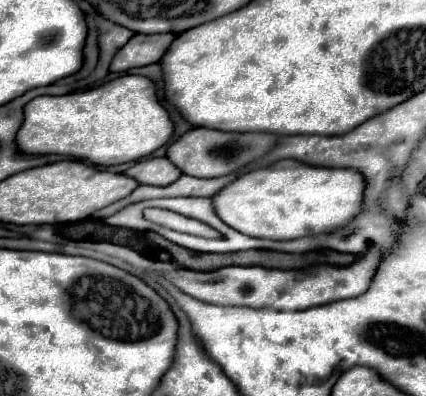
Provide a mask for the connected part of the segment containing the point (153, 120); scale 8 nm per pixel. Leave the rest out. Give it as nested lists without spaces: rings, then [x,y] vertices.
[[[121,76],[91,90],[65,96],[39,96],[25,106],[25,122],[17,132],[17,146],[25,154],[61,154],[77,160],[89,160],[97,166],[115,166],[147,158],[165,146],[175,132],[165,106],[157,100],[157,86],[147,76]]]

